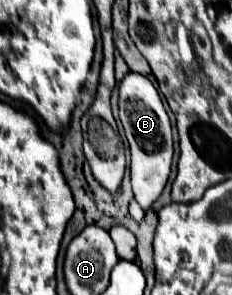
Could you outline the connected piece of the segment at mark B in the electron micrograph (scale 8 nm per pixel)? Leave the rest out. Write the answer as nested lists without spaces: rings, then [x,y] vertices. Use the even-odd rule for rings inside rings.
[[[129,72],[119,86],[119,118],[125,128],[125,136],[131,148],[131,184],[135,200],[143,210],[149,210],[153,202],[161,196],[173,160],[173,136],[171,122],[161,102],[161,96],[153,82],[143,76]]]

